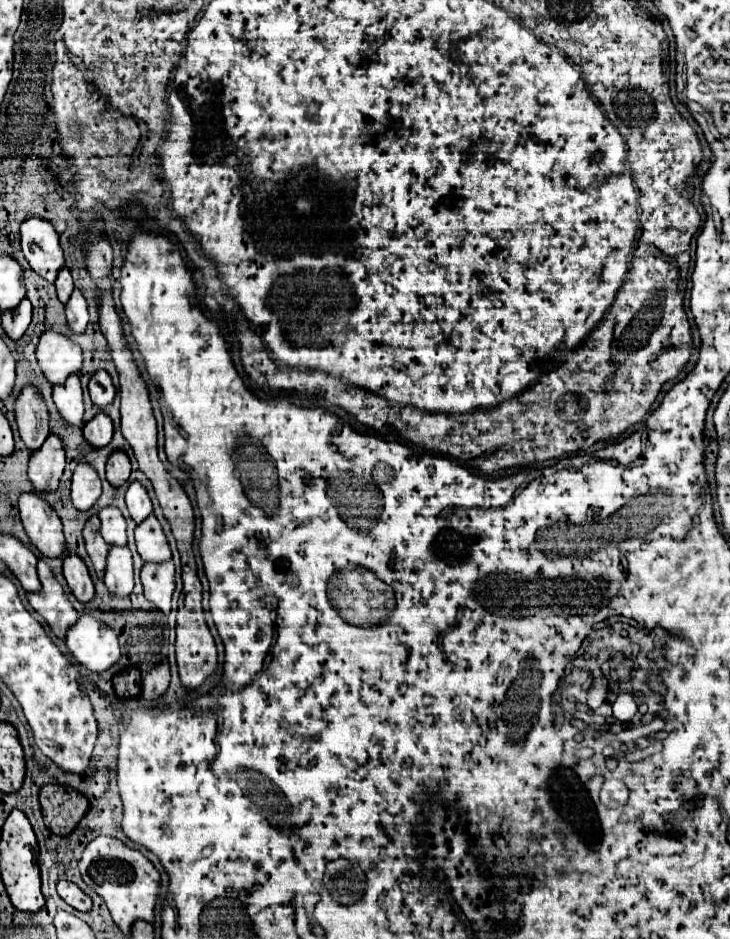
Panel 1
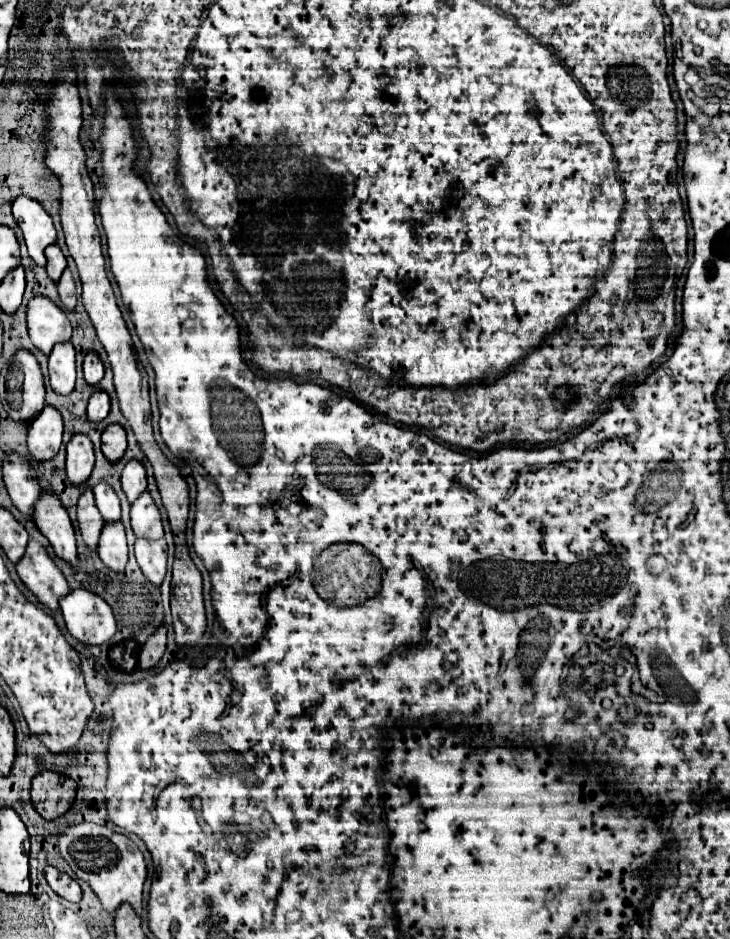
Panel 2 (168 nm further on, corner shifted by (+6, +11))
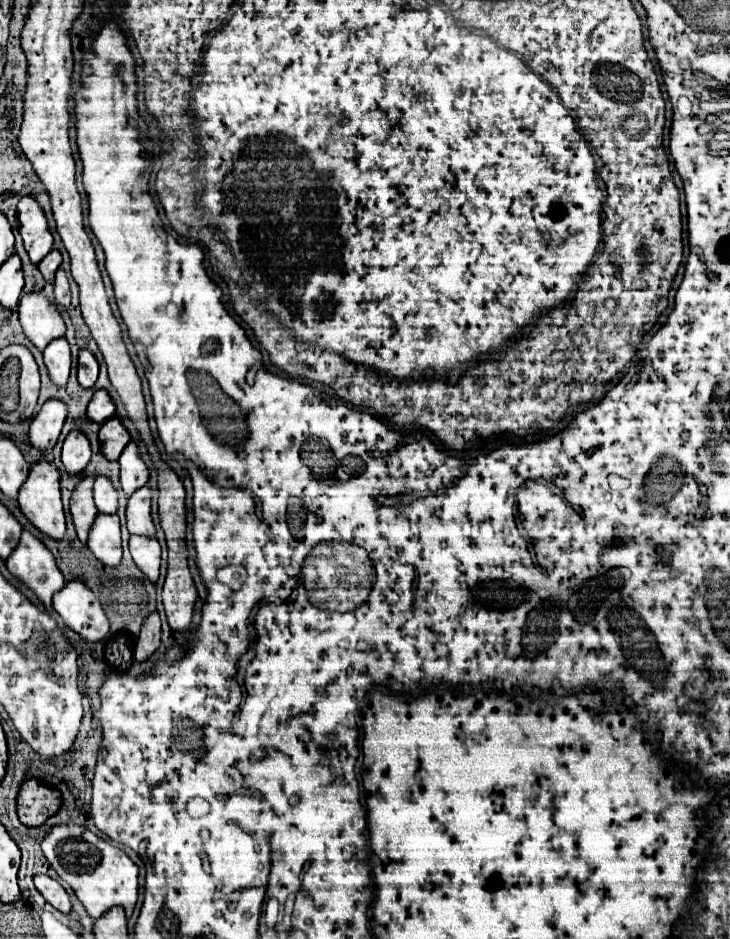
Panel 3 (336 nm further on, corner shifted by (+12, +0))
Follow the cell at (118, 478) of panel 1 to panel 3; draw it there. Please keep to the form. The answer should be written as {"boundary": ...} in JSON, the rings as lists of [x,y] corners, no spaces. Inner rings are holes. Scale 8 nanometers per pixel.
{"boundary":[[[111,417],[111,419],[107,419],[107,423],[101,425],[99,443],[101,443],[103,455],[109,461],[117,461],[121,451],[129,443],[129,433],[127,433],[127,429],[121,425],[121,421],[117,417]]]}

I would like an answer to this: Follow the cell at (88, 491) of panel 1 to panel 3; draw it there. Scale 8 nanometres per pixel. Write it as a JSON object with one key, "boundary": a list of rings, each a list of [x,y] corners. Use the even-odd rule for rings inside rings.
{"boundary":[[[71,431],[63,443],[63,455],[61,461],[65,465],[65,471],[69,475],[79,475],[91,459],[89,441],[81,431]]]}

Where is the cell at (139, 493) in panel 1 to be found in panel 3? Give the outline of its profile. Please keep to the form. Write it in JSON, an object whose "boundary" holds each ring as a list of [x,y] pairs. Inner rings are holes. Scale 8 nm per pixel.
{"boundary":[[[129,443],[123,449],[123,453],[119,457],[119,463],[121,463],[121,487],[123,487],[123,493],[127,497],[131,497],[137,489],[141,489],[147,483],[147,479],[149,479],[147,465],[141,461],[135,443]]]}

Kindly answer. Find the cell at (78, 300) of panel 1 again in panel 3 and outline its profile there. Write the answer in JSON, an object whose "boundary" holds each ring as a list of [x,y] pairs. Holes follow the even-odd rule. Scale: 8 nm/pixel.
{"boundary":[[[63,269],[57,271],[57,277],[55,277],[55,303],[59,307],[69,307],[71,303],[71,291],[69,291],[69,281],[67,281],[67,275]]]}

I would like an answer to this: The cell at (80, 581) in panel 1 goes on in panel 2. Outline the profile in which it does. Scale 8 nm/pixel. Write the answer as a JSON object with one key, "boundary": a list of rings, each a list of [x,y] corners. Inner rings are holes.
{"boundary":[[[41,492],[37,504],[33,506],[33,522],[43,536],[49,538],[57,556],[69,564],[77,564],[77,546],[75,532],[67,510],[53,492]]]}

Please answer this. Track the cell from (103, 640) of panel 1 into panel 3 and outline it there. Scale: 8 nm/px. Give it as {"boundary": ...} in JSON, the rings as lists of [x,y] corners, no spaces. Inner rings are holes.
{"boundary":[[[71,581],[55,595],[53,609],[61,615],[65,625],[73,629],[85,641],[97,643],[109,637],[109,619],[101,609],[99,599],[83,585],[83,581]]]}

